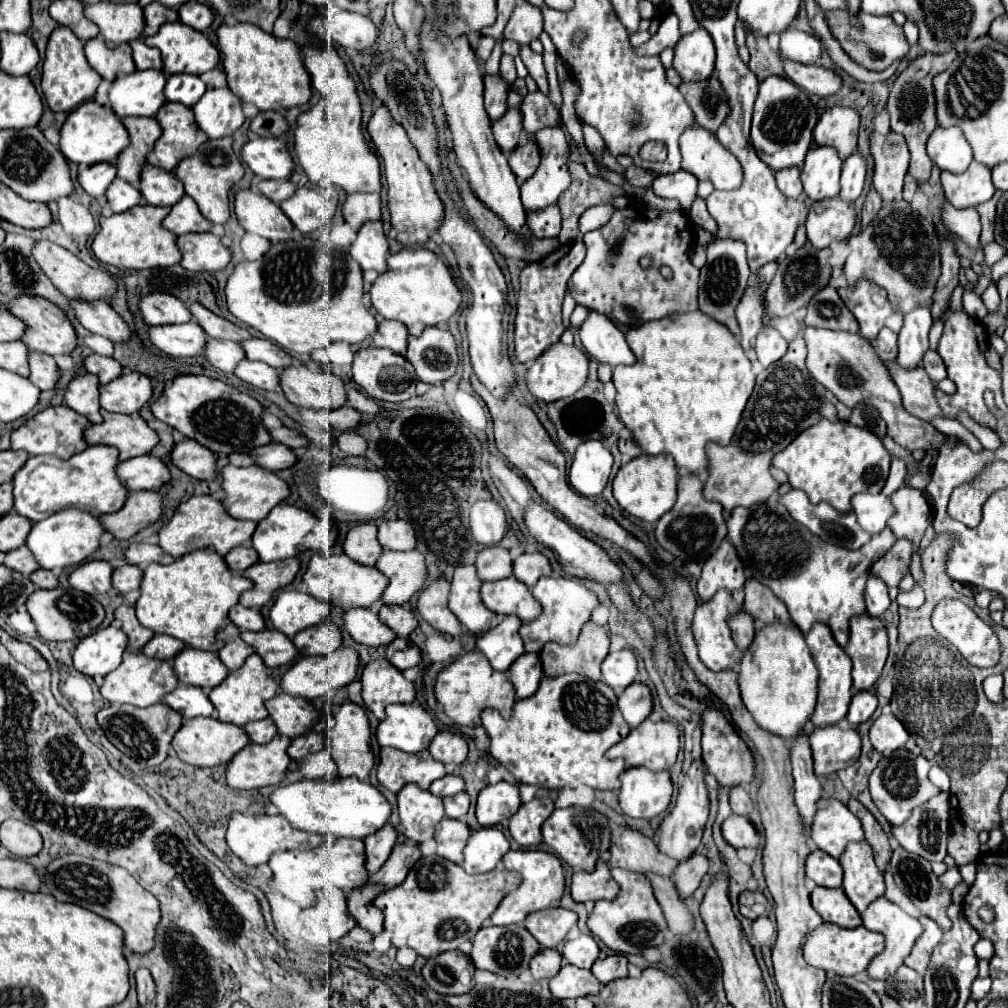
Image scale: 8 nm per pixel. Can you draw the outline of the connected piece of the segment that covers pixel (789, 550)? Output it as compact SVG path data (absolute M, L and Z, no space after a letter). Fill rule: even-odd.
M777 500L753 504L751 508L735 508L727 526L729 540L737 548L747 574L769 586L775 596L785 602L791 620L803 632L809 632L815 622L823 622L831 628L841 648L849 642L849 618L865 612L863 588L871 564L897 540L895 534L885 528L855 552L831 546L795 522Z

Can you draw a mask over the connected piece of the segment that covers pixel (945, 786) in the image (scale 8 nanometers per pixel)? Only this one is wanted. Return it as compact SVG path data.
M937 764L931 768L931 772L929 772L929 780L939 788L939 790L949 790L949 776L947 776L947 772L943 770L943 768L939 768Z

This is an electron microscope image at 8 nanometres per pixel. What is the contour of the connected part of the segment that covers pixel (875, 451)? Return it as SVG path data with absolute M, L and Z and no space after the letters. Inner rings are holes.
M821 420L819 424L803 430L773 458L773 466L787 474L793 488L803 490L813 504L827 502L841 514L851 510L849 500L853 494L881 492L889 474L889 462L889 452L873 432L841 420Z

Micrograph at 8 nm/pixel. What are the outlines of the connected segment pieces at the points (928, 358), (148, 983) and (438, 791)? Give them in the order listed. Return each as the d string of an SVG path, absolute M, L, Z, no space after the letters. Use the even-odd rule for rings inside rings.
M927 350L927 354L923 356L921 366L927 370L929 378L931 378L935 384L937 384L939 380L947 378L947 368L945 368L945 364L943 364L941 356L939 356L935 350Z
M139 968L135 972L135 980L137 980L139 1006L145 1006L155 998L155 980L153 980L151 972L147 972L147 968Z
M447 774L447 776L439 778L439 780L435 780L435 782L431 784L431 788L429 788L429 790L431 790L435 796L439 796L439 798L455 796L455 794L459 794L459 792L463 792L463 790L465 790L465 782L463 782L463 778L461 778L461 776Z

